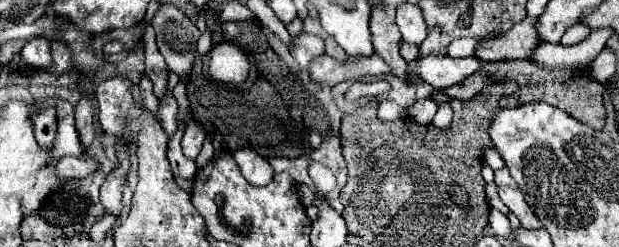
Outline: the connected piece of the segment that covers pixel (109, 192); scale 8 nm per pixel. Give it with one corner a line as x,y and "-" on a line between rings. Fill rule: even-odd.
123,149
117,151
119,159
121,159
121,167
107,175
107,181
101,185
101,205
105,207
105,213
109,215
119,215
121,213
121,191
123,191
123,177
127,173
129,167
129,159
127,153

